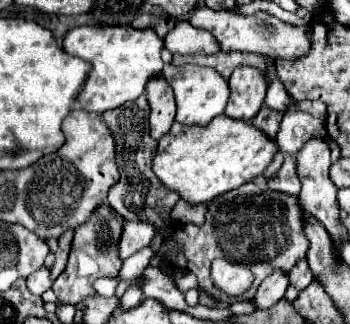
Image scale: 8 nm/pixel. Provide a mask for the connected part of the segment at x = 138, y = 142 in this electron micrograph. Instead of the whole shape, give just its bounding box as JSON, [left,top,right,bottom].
[102,95,180,229]

